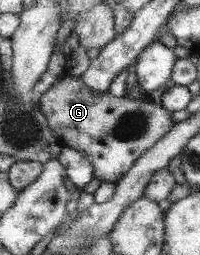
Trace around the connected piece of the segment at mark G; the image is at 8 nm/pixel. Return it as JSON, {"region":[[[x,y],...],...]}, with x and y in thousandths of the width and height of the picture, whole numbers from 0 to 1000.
{"region":[[[300,298],[265,333],[225,361],[195,412],[205,435],[225,443],[265,522],[295,537],[320,569],[405,588],[445,631],[465,643],[475,694],[510,714],[590,718],[635,686],[635,675],[670,659],[685,627],[725,608],[775,565],[790,565],[815,533],[835,529],[875,490],[875,471],[855,463],[845,439],[805,408],[755,396],[710,396],[695,388],[605,376],[565,376],[545,353],[515,357],[515,369],[475,369],[475,357],[425,345],[400,298]]]}

